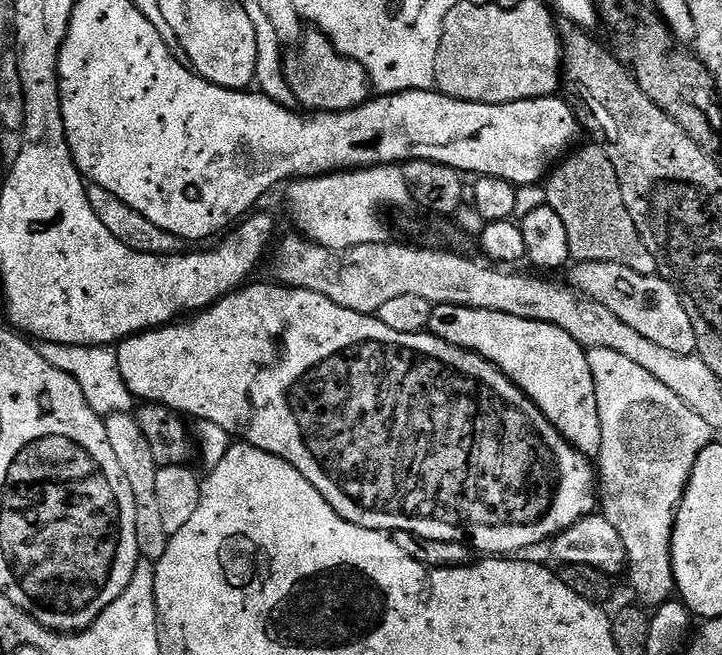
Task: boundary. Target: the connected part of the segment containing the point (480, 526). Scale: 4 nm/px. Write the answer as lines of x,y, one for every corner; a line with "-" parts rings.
269,282
269,284
251,284
249,283
247,286
237,288
230,295
223,296
216,304
212,304
209,308
204,309
204,311
195,313
191,318
180,322
185,322
185,324
177,323
175,326
165,326
150,332
140,332
136,336
129,336
128,339
120,341
118,347
115,349
115,354
118,358
118,370
122,372
122,378
126,382
128,389
132,392
133,397
140,402
166,406
172,409
173,412
180,413
185,418
191,418
193,416
196,422
204,421
206,423
214,423
215,426
220,426
226,430
232,438
239,438
243,443
253,444
256,448
266,450
270,454
274,454
278,458
290,462
290,466
294,466
294,470
298,470
298,474
302,474
302,478
306,478
306,482
310,482
310,486
314,486
314,490
318,490
318,494
322,494
322,498
326,498
326,502
330,502
330,506
341,518
346,522
357,524
363,528
369,528
375,532
383,532
385,534
412,532
424,540
458,542
459,544
467,544
469,549
475,551
477,548
480,554
487,554
492,558
508,558
513,554
523,553
520,552
523,548
536,548
539,544
547,545
552,537
558,535
560,532
564,532
570,526
574,526
583,516
591,516
597,511
598,476
594,471
593,465
592,468
588,465
591,464
589,457
583,456
578,450
574,450
569,446
562,438
562,434
558,434
558,430
544,417
542,410
538,410
538,406
534,406
534,402
524,391
517,384
505,378
493,364
486,362
478,354
467,352
466,349
459,348
453,344
447,344
445,340
439,340
427,331
419,332
418,334
398,334
398,330
390,330
390,326
382,326
382,322
376,319
375,315
367,312
346,310
342,306
330,302
330,298
326,298
322,294
314,294
310,290
286,288
275,282

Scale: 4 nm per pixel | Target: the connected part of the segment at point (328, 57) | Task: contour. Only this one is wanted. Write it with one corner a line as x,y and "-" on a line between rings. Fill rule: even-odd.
308,30
301,35
294,50
283,57
282,71
288,89
292,91
292,100
300,103
301,109
313,112
349,112
351,108
356,108
359,104
365,104
370,98
370,81
366,70
360,64
350,58
343,56
339,50
332,45
327,36
315,30

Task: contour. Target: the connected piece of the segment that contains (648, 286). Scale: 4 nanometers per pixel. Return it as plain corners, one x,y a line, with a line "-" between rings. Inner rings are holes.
585,260
573,263
567,272
567,287
606,306
610,314
622,318
626,326
638,330
642,338
650,338
650,342
674,354
690,356
695,353
696,339
694,326
690,326
690,314
686,314
686,306
682,306
682,298
674,290
672,283
665,280
663,276
638,274
638,270
630,270
630,266
618,266
614,262
586,262

